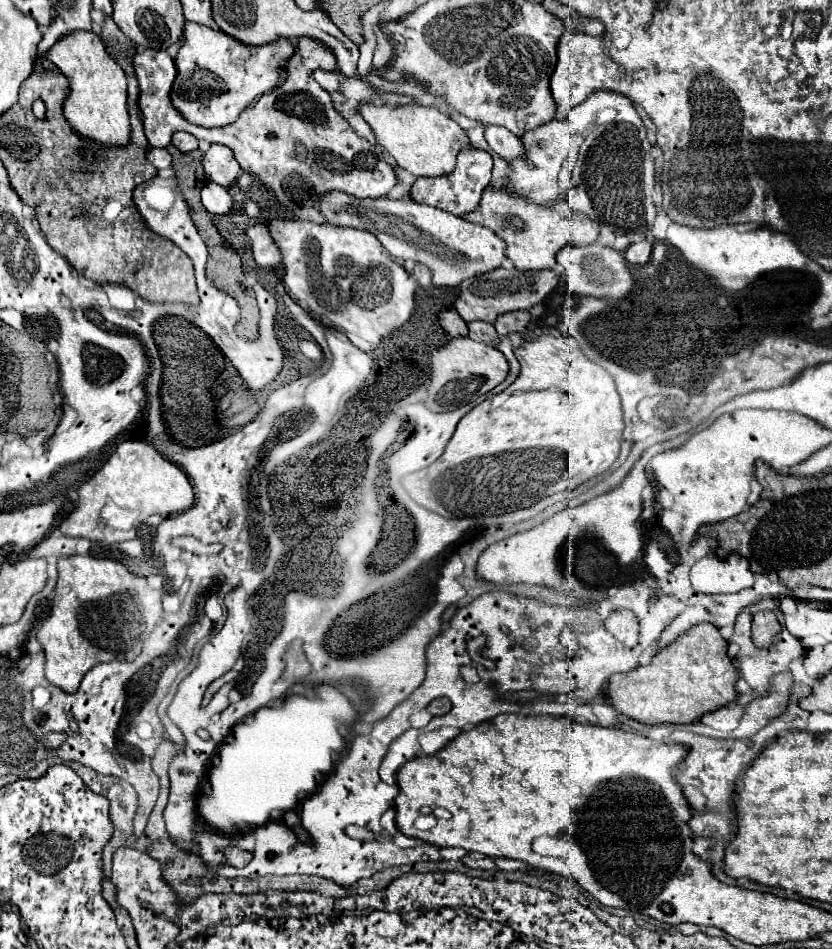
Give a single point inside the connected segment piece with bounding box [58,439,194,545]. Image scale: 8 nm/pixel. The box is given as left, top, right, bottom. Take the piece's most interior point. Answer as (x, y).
(136, 482)

